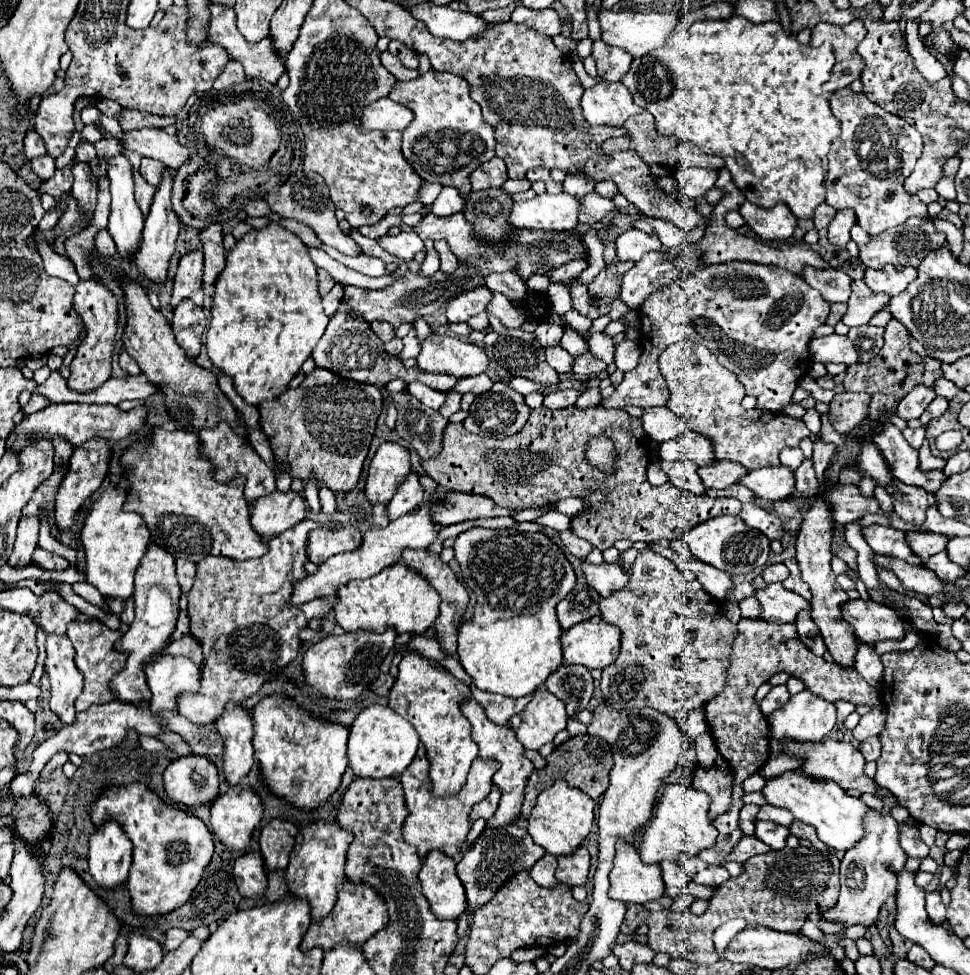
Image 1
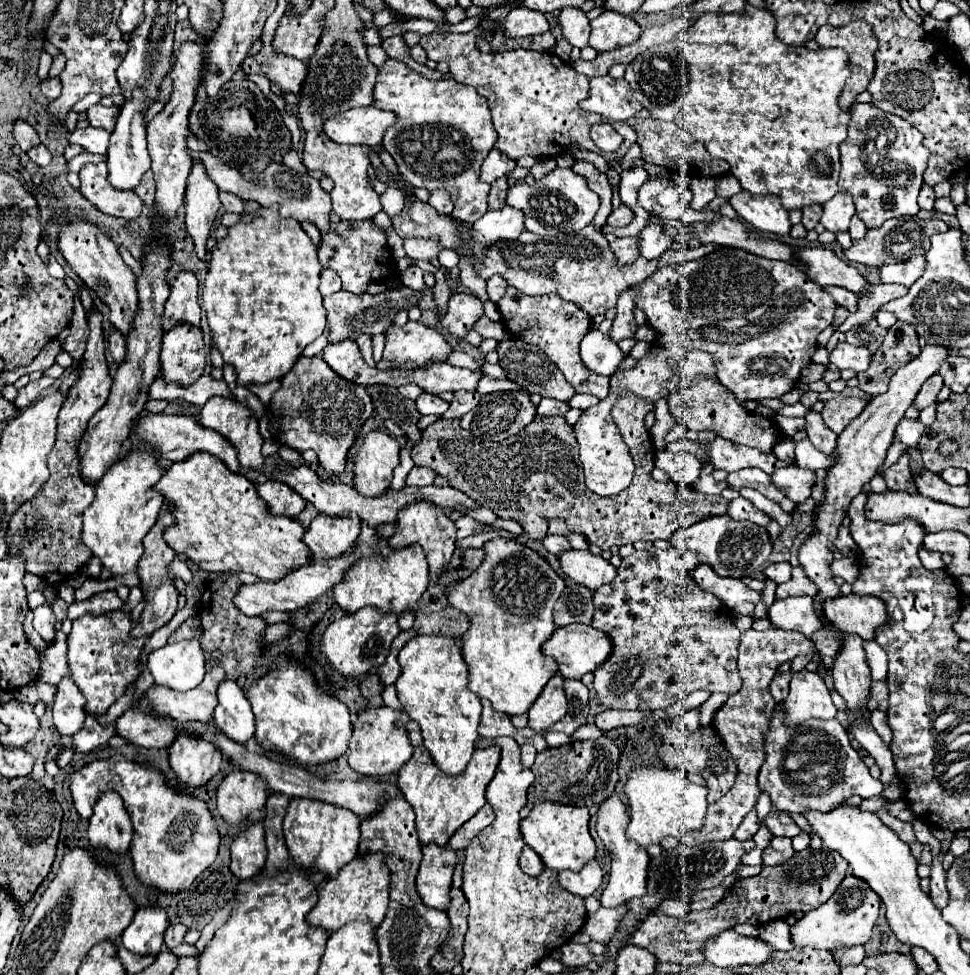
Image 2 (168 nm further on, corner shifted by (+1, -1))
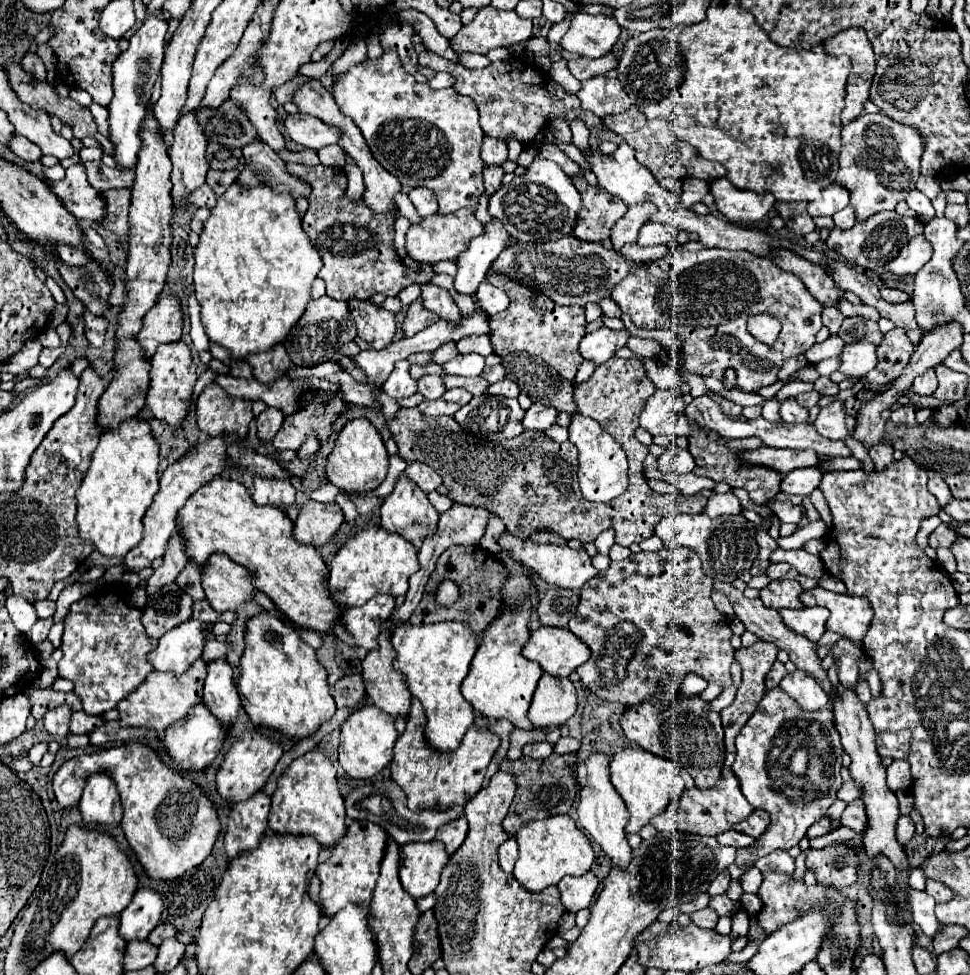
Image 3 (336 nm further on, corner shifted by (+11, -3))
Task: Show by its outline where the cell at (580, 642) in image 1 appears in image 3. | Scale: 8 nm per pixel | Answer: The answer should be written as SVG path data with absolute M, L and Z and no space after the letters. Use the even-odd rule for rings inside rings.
M538 627L536 631L530 633L522 655L534 663L538 663L546 673L554 677L568 677L578 665L586 663L590 649L570 631L570 629L560 629L560 627Z

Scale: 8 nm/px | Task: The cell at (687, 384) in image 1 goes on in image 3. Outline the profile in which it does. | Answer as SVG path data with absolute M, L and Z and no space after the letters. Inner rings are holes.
M656 389L640 413L640 427L644 427L650 435L688 437L694 423L686 419L682 399L674 397L670 389Z

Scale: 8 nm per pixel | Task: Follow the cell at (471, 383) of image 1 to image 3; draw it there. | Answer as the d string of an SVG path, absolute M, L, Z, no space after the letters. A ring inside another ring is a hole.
M504 379L504 381L500 381L500 383L490 385L490 387L488 387L488 393L490 393L490 395L504 395L504 397L518 397L518 395L520 395L520 389L518 389L516 383Z

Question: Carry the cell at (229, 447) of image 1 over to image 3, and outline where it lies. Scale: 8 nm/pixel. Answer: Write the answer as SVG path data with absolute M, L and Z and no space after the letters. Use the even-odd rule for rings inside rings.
M210 383L196 401L198 427L206 435L236 433L244 437L252 421L252 401L228 395L220 385Z

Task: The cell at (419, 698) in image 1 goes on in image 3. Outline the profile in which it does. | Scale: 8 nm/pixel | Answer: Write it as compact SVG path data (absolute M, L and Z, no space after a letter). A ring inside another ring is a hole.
M440 621L430 625L398 625L392 645L398 653L398 671L406 675L410 693L424 705L428 725L426 741L438 751L452 751L462 741L466 729L474 723L474 709L460 693L460 683L468 675L470 661L478 649L480 637L462 621Z

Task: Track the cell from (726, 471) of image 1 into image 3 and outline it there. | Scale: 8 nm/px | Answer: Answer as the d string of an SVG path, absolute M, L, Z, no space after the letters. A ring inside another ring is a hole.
M784 501L784 503L770 503L768 505L782 523L800 523L802 519L802 507L800 505L794 505L790 501Z

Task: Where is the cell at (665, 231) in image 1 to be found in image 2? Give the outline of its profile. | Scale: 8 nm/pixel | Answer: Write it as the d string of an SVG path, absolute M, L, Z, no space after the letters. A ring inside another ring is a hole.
M622 203L618 209L614 209L612 213L610 213L610 217L608 217L608 225L612 227L612 229L618 229L618 227L626 227L626 225L630 225L634 221L634 213Z

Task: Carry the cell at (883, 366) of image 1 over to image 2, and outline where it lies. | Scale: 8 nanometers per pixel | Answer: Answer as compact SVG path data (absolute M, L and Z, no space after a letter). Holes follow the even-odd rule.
M896 321L888 329L886 339L880 345L880 349L874 353L870 367L856 375L858 387L874 397L884 393L888 389L890 377L900 367L904 367L906 363L916 359L916 355L920 355L916 331L912 329L912 325L908 325L904 321Z

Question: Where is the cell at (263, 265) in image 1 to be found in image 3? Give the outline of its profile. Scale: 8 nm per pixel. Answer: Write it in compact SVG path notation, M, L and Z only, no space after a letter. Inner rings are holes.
M232 183L224 195L218 197L212 209L200 241L194 247L194 291L202 305L202 323L206 335L214 343L222 343L234 359L244 355L270 351L274 343L280 343L290 333L290 327L302 317L306 303L310 301L310 287L316 279L322 257L314 251L314 245L302 229L302 213L296 211L296 199L290 193L276 193L270 185L246 187Z

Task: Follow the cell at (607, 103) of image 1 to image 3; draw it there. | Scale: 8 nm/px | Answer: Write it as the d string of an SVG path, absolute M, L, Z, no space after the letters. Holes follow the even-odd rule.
M604 75L584 81L582 91L576 97L580 99L580 107L592 111L596 117L624 113L632 105L632 99L622 89L622 83Z

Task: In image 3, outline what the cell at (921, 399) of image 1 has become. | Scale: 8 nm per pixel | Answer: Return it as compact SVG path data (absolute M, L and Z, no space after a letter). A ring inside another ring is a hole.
M928 369L924 375L916 377L914 383L912 383L912 389L918 395L932 395L932 391L936 389L936 373L934 373L934 369Z

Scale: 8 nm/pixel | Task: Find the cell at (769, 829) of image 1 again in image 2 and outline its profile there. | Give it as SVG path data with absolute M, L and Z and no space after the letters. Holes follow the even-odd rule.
M772 837L768 847L762 853L762 863L764 865L780 865L788 861L794 855L792 841L788 837Z

